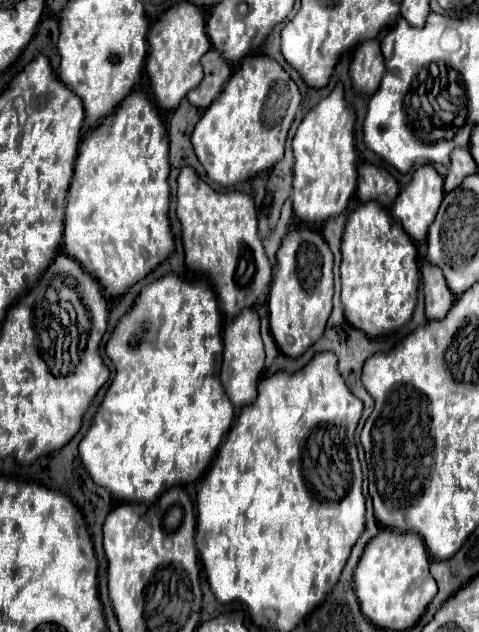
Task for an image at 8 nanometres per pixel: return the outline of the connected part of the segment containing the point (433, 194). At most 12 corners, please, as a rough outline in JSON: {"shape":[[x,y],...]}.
{"shape":[[431,164],[415,170],[391,216],[411,240],[427,236],[443,178]]}

